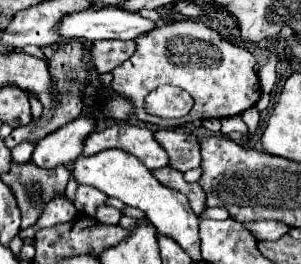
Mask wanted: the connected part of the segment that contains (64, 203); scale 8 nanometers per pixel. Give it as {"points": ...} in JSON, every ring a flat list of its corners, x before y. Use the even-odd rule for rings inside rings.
{"points":[[62,195,60,199,56,197,56,199,52,199,52,201,46,205,44,213,40,215,40,219,38,219,32,227,20,231,20,237,22,237,24,241,32,241,34,235,36,235,36,231,46,229,46,227,52,227,52,225,58,225,58,223,68,223,70,219,76,217,76,213,78,213,76,207,74,207,64,195]]}

